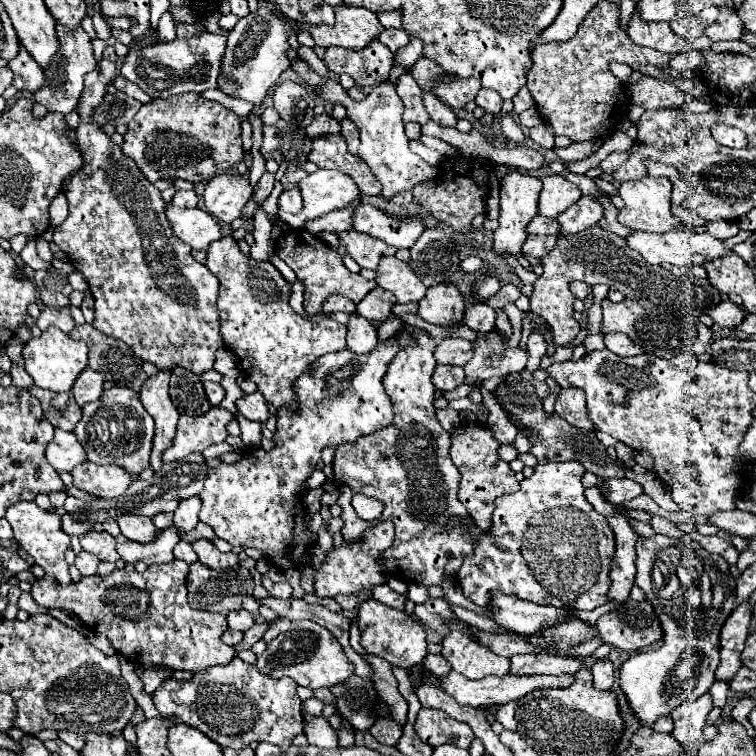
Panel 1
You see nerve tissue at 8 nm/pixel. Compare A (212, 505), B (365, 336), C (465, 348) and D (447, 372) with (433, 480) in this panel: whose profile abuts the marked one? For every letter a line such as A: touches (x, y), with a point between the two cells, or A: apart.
A: touches (387, 394)
B: apart
C: touches (433, 355)
D: touches (432, 376)

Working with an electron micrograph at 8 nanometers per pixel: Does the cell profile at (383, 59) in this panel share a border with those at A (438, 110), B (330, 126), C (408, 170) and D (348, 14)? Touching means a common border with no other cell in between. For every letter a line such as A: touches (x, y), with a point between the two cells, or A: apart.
A: apart
B: apart
C: touches (380, 83)
D: touches (349, 47)

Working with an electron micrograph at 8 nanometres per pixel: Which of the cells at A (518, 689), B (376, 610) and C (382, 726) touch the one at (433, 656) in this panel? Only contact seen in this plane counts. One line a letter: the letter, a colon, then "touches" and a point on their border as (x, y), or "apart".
A: touches (445, 675)
B: touches (426, 653)
C: apart

